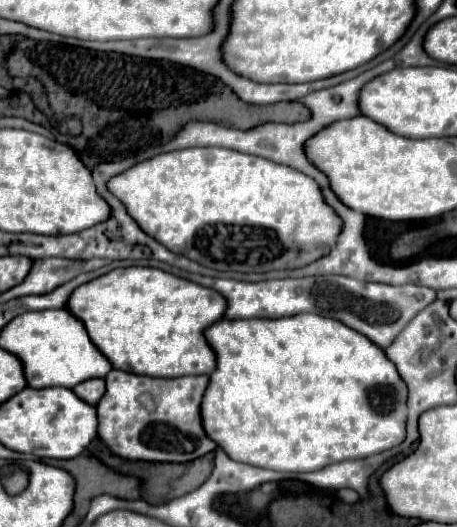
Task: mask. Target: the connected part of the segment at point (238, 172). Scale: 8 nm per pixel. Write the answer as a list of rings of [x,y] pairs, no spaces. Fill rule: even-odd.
[[[230,148],[164,152],[116,174],[106,182],[106,188],[122,200],[130,216],[150,238],[174,254],[222,272],[268,272],[308,266],[330,252],[330,244],[336,242],[342,228],[338,214],[324,202],[318,184],[310,176]]]

